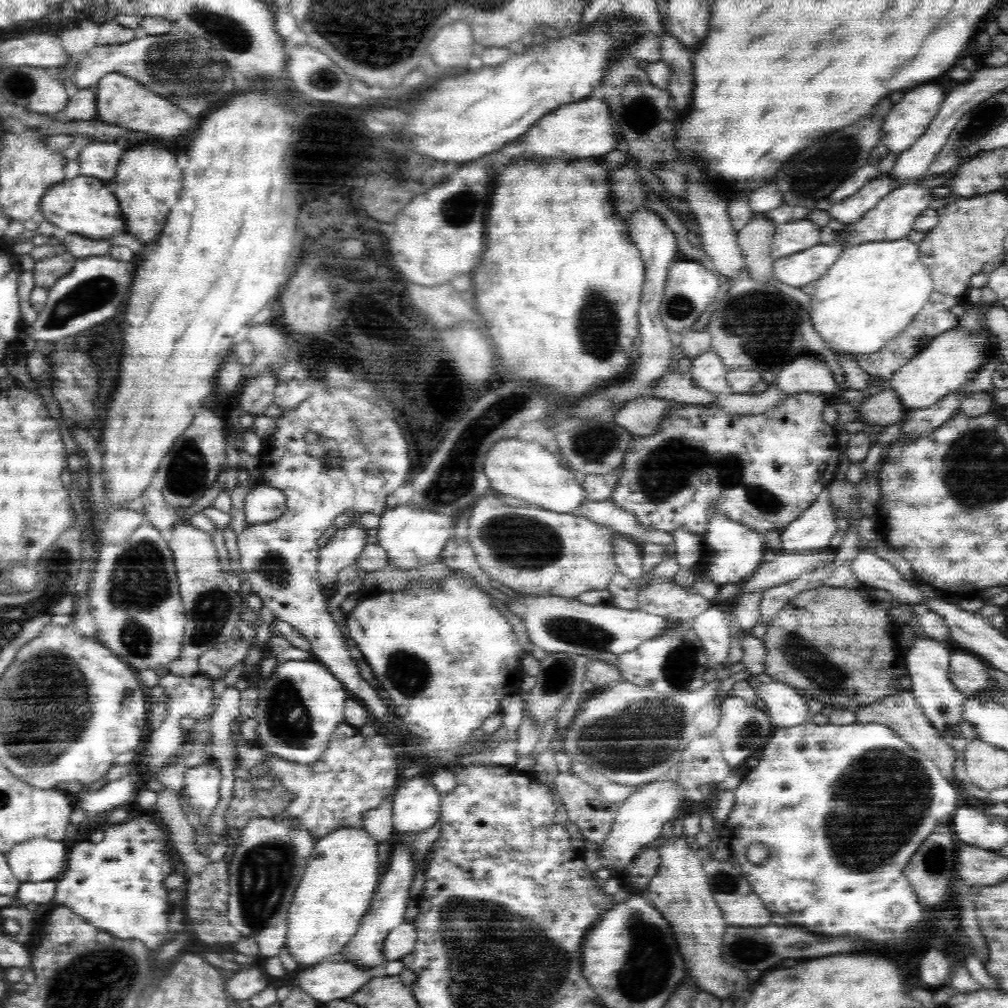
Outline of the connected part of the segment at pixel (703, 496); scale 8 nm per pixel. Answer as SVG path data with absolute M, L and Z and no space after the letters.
M798 393L785 398L766 413L738 415L726 413L714 403L701 405L675 401L675 407L659 424L655 435L634 436L609 500L626 512L632 512L636 521L640 521L640 527L648 531L670 533L684 528L692 534L704 535L711 518L710 510L717 510L759 534L766 531L782 534L790 522L812 506L837 473L838 431L822 417L826 403L826 395Z

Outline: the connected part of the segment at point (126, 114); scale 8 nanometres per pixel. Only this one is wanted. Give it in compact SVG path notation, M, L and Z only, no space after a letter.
M119 73L106 74L95 89L97 114L100 115L103 123L148 132L154 136L178 136L200 122L200 118L192 118L178 106L172 106L172 102L168 102L166 98L146 90L140 82Z

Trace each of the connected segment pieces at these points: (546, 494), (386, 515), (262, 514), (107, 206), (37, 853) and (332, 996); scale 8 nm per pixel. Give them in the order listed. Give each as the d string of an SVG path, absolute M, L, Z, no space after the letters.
M517 437L500 439L485 454L483 465L492 488L500 488L504 494L526 500L530 505L554 512L573 513L584 499L588 499L574 471L564 468L560 460L538 442L524 442Z
M404 503L394 508L386 507L381 514L378 544L386 550L389 564L400 569L414 569L442 560L446 542L454 539L452 518L440 512L424 510L414 503Z
M258 482L244 499L244 512L248 530L257 530L262 524L278 520L286 510L284 491Z
M92 175L75 176L73 179L63 178L59 183L54 183L48 187L48 190L41 196L40 211L45 219L55 224L58 231L88 236L88 238L110 238L114 234L124 232L124 218L118 208L117 198L108 190L106 182L101 181Z
M31 838L7 852L7 861L22 882L57 880L66 870L69 847L65 841Z
M335 958L300 971L288 985L290 988L299 986L310 994L312 999L326 1004L337 999L347 1000L371 978L370 967Z

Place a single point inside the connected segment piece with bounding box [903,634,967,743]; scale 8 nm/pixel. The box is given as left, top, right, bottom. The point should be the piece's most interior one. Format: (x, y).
(927, 661)

